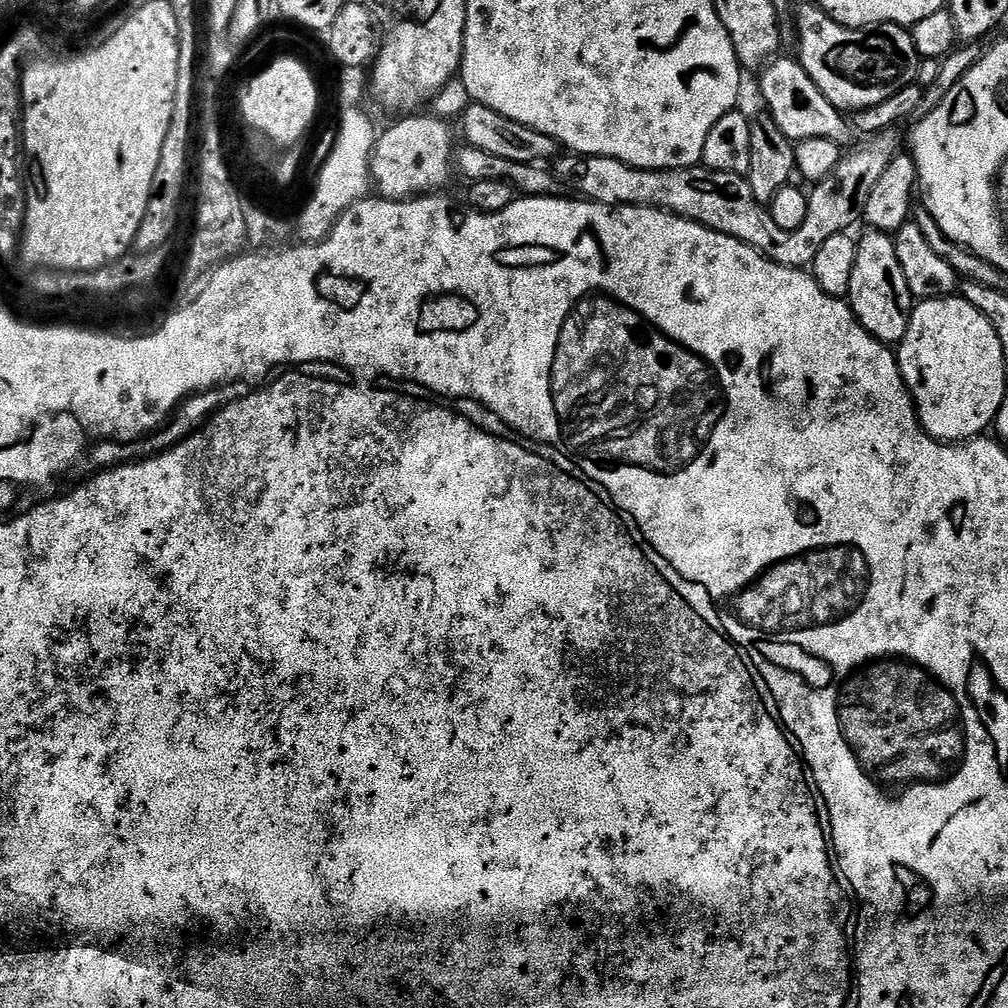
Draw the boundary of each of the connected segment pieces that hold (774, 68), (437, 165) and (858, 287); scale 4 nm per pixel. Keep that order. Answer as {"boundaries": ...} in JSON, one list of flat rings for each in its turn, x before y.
{"boundaries":[[[776,58,771,61,759,73,760,76,760,96,764,99,767,115,778,122,778,130,786,134,794,142,809,140,810,138,826,138,830,142,838,145,845,143,844,139,850,131,849,121,844,121,845,113,839,108,835,108,818,90,818,86,806,74,806,70,800,64,799,59,780,60]],[[408,114,403,118,397,119,400,120,397,124,390,125,385,132,381,131,376,137,376,147,372,150,372,184,374,185,375,191,377,188,377,190,380,191,377,193,385,200,410,200,425,194,436,194,444,190,444,187,448,184,448,168,450,172,450,165,454,160,454,143,452,144,452,132,448,129,449,121,435,114,429,114,429,116,416,115,420,114]],[[868,230,865,233,864,237,859,237,856,245,854,271,850,273,850,290,846,299,858,323,875,340,879,340,885,346,896,346,899,345,901,338,906,334,906,330,910,326,914,297,910,294,910,286,906,286,906,274,902,274,902,266,898,262,895,239,886,232]]]}

